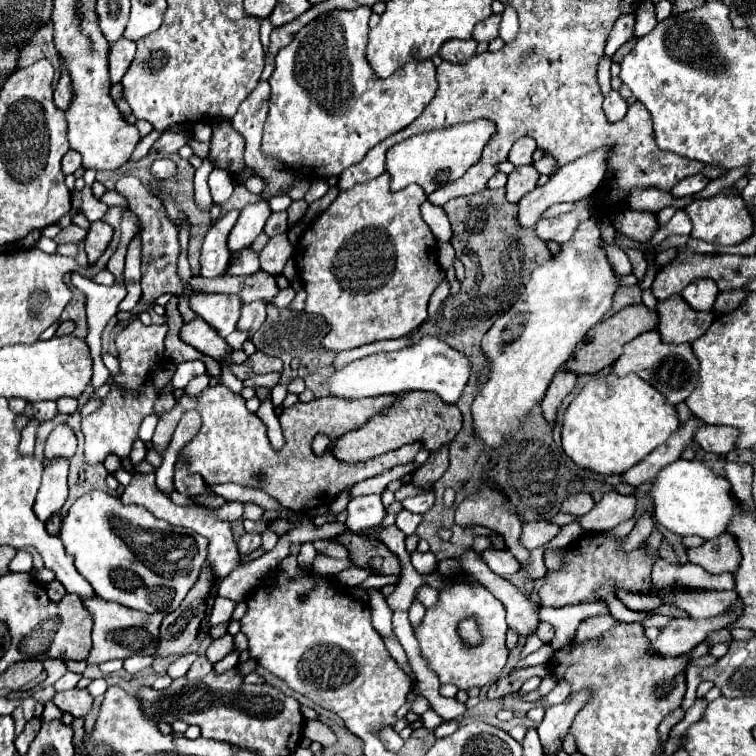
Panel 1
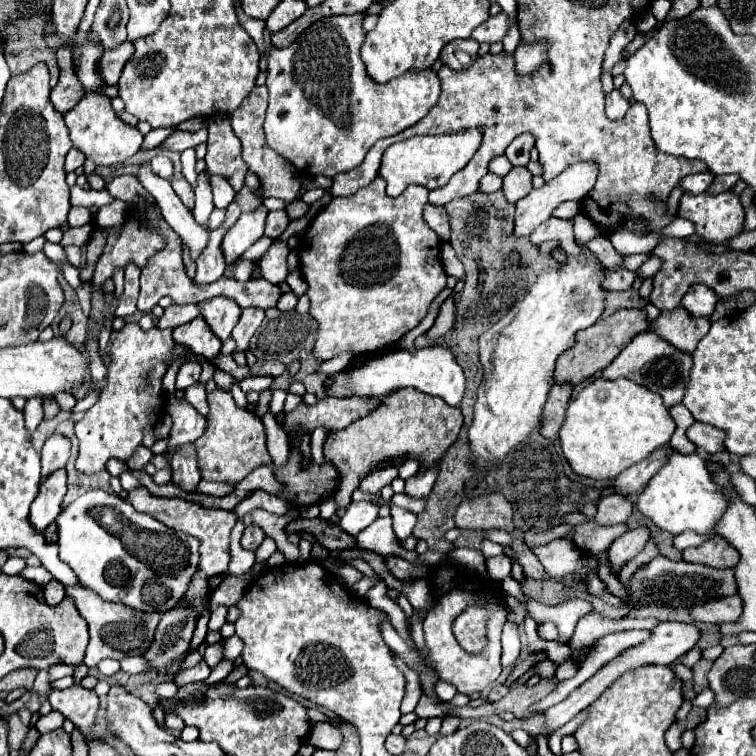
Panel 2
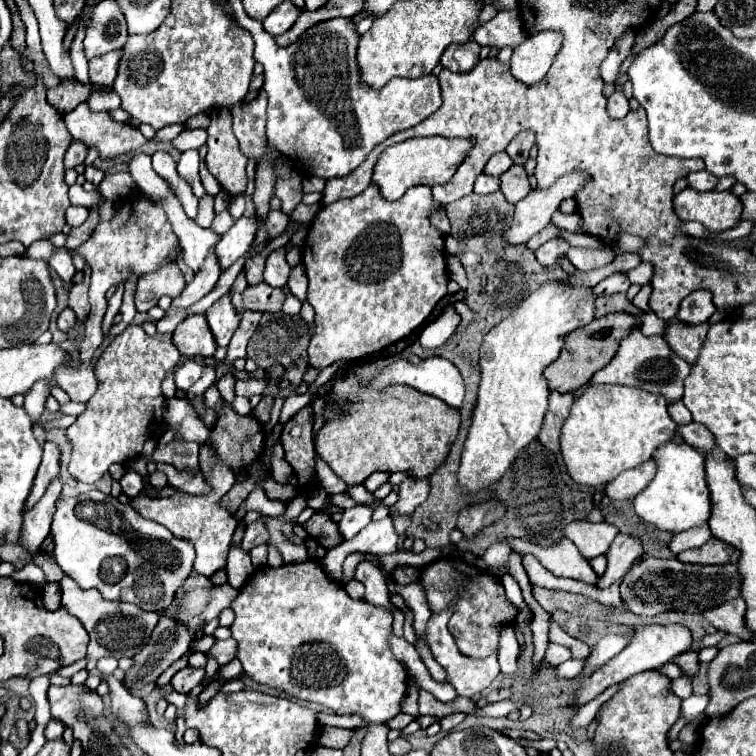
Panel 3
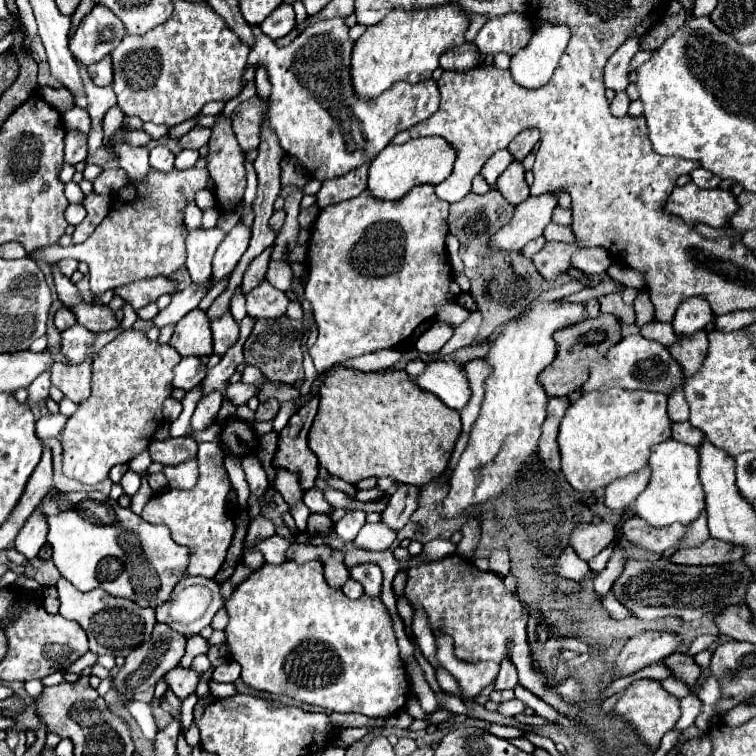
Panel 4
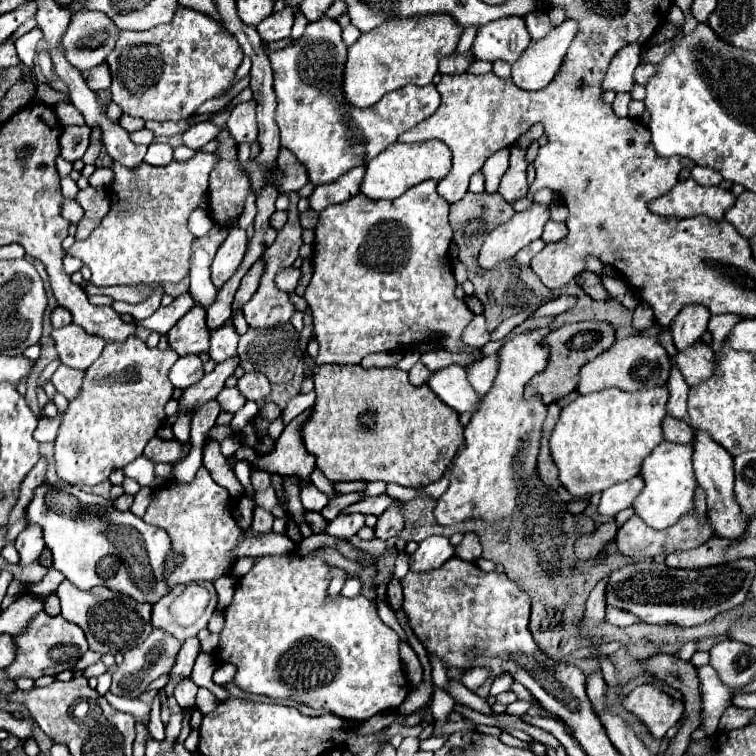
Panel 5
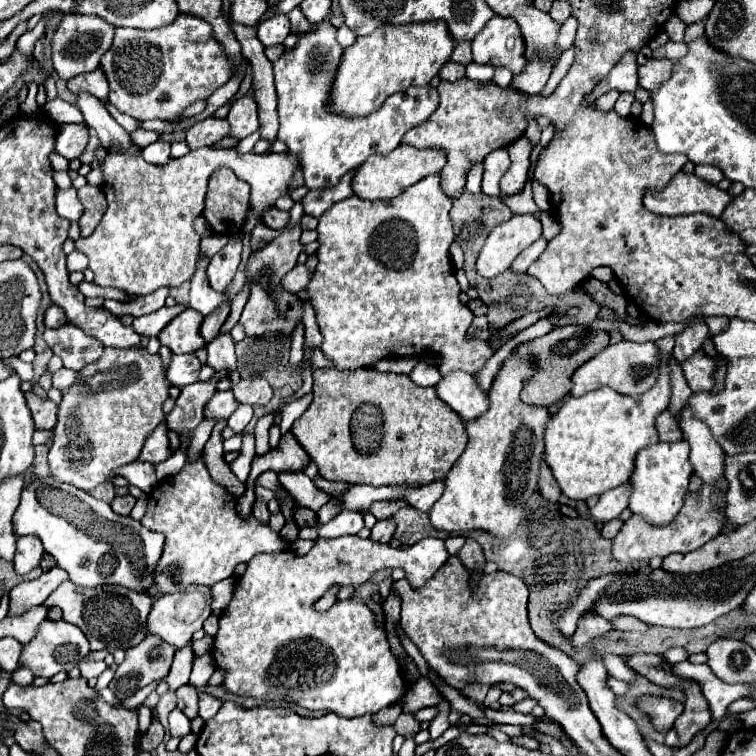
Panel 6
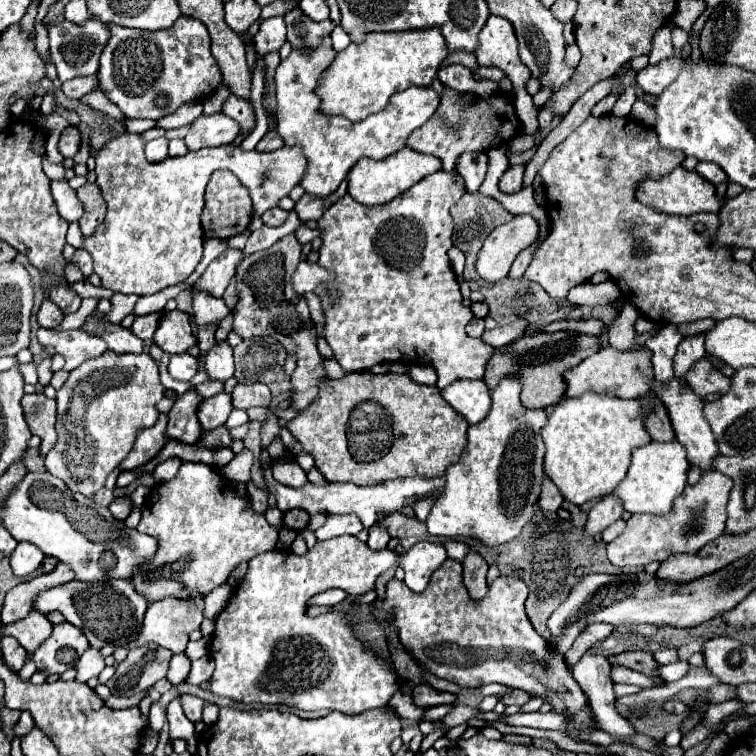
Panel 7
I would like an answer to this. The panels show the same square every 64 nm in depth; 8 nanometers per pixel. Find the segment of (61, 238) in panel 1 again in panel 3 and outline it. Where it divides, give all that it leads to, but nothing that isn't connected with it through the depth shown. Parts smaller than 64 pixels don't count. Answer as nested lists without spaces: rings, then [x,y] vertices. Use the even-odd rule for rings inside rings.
[[[96,206],[90,208],[88,220],[86,220],[82,226],[72,228],[72,232],[70,232],[68,238],[66,238],[66,248],[68,248],[68,250],[76,250],[78,246],[82,246],[82,244],[90,238],[90,234],[94,232],[94,228],[96,228],[96,224],[98,224],[98,212],[96,212],[96,210],[98,210]]]

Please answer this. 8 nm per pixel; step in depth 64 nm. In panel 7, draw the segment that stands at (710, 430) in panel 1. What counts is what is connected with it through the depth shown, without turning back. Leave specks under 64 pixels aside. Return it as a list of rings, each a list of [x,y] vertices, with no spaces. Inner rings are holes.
[[[658,404],[650,414],[648,414],[648,420],[646,420],[646,428],[652,436],[654,442],[670,442],[674,440],[674,430],[672,430],[672,422],[670,422],[670,416],[666,412],[666,408],[662,404]]]

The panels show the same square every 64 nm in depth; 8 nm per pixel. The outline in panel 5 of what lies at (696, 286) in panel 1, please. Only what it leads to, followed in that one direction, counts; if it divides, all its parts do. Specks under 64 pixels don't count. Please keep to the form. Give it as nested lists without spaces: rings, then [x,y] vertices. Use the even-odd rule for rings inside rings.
[[[686,304],[670,326],[676,348],[684,350],[696,340],[700,340],[702,334],[706,332],[708,320],[710,320],[708,308],[704,308],[702,304]]]

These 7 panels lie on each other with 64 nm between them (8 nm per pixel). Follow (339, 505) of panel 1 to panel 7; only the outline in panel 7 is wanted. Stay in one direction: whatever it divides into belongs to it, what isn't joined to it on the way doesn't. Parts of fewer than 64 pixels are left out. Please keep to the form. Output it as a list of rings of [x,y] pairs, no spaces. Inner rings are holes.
[[[352,372],[340,380],[324,378],[316,400],[292,422],[278,419],[316,460],[329,482],[382,484],[398,478],[436,478],[466,448],[468,422],[448,406],[436,386],[412,382],[408,374]]]

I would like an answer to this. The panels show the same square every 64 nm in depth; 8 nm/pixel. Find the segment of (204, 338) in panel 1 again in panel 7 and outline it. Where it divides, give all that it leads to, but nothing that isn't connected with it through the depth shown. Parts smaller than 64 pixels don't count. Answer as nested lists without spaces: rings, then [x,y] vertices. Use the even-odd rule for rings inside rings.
[[[164,312],[160,320],[160,328],[156,330],[154,342],[168,354],[182,354],[188,352],[192,346],[198,344],[196,336],[192,334],[192,318],[186,312]]]

